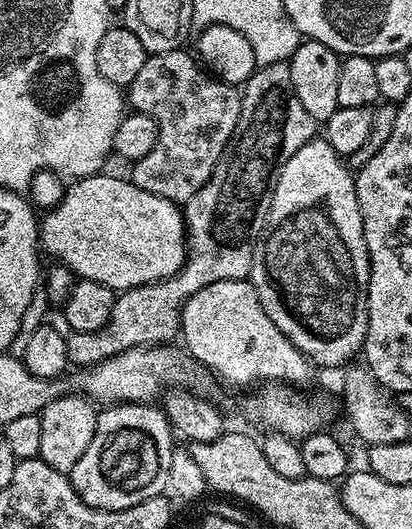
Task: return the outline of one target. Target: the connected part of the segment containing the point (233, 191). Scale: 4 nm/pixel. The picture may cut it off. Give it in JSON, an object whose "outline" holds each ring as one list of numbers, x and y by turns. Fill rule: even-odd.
{"outline":[[286,61,282,63,270,63,257,68,252,74,252,78,243,86,242,96,240,99,240,118,234,127,234,131,230,135,230,139,226,143,226,147,222,151,222,155,218,159,218,163,214,167,214,171,210,175,208,182,199,189,194,196,188,201,183,202,182,212,184,215,184,227,186,230,186,256,184,265,172,277,168,277,164,281,153,281,150,285,139,285,133,289,125,289,117,296,114,303,114,311,110,311,110,319,106,319,106,327,98,327,98,331,82,331,81,333,69,333,67,338,68,360,73,366,87,367,89,365,97,365,106,359,110,359,114,355,122,355,122,351,130,351,139,345,159,345,161,343,171,342,180,331,180,312,185,303,190,299,190,295,194,295,198,291,202,291,202,287,210,287,210,283,218,283,219,281,242,281,251,278,252,275,252,256,256,250,256,239,260,236,260,231,264,227,264,220,270,211,270,199,272,198,272,189,276,185,278,175,282,171,282,167,286,163,286,159,290,159,290,155,294,155,294,151,298,151,298,147,302,147,307,141,313,140,318,133,318,122,310,116,306,111,306,107,302,107,302,103,298,103,298,95,294,95,294,87,290,83,290,67]]}

